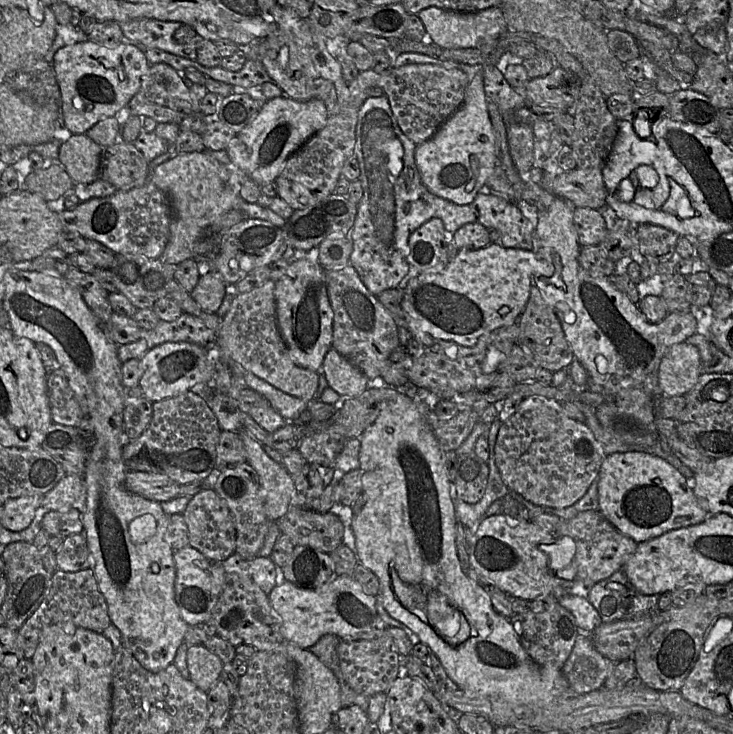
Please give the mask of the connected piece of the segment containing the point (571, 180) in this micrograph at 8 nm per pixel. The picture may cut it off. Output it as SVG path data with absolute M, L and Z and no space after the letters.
M600 168L562 172L554 180L553 194L565 199L574 207L601 210L607 205L608 191Z

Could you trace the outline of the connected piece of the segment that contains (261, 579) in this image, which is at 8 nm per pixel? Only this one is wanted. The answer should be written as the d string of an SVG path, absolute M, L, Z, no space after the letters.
M234 553L222 562L222 566L225 573L248 575L266 595L276 586L277 569L270 557L245 559Z

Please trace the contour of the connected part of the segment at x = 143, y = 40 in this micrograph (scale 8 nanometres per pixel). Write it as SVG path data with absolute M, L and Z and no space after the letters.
M139 18L118 23L126 42L137 47L142 44L148 48L157 48L165 52L196 61L197 44L200 37L194 37L189 43L177 43L173 35L182 23L152 18Z

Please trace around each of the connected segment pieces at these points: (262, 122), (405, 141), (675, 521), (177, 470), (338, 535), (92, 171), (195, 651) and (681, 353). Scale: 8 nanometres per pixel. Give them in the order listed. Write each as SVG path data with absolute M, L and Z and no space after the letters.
M286 95L266 101L256 117L238 133L226 149L234 167L245 172L259 186L274 182L282 171L287 159L294 154L309 138L325 127L329 114L325 103L320 99L298 101Z
M369 96L362 103L355 135L354 157L360 167L363 196L354 225L347 235L353 243L349 264L373 295L400 287L410 269L409 237L431 218L440 218L451 233L465 224L479 223L487 229L497 230L502 246L533 251L534 221L526 218L516 204L490 194L486 187L470 204L458 205L436 196L424 186L415 162L417 145L401 131L387 96Z
M629 451L605 457L597 478L599 512L619 532L637 543L705 521L709 513L700 504L686 478L658 456Z
M191 389L178 396L153 403L152 419L146 430L137 439L126 441L122 458L128 471L163 474L179 485L205 480L213 471L221 429L215 414L208 406L207 394Z
M293 503L287 513L276 522L281 533L287 535L294 546L310 546L330 554L343 542L344 522L340 515L332 511L319 513L306 506Z
M86 134L72 135L59 148L59 161L75 184L98 179L103 147Z
M204 645L188 648L187 665L191 681L206 693L220 680L223 663Z
M682 342L671 346L658 366L659 390L667 396L686 395L702 374L696 346Z

